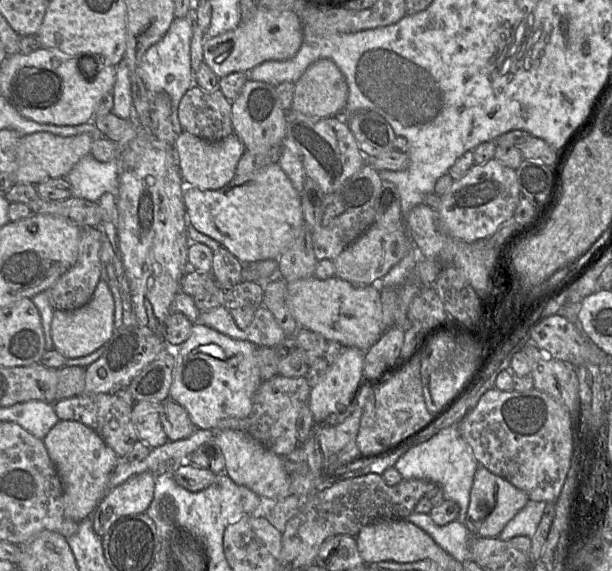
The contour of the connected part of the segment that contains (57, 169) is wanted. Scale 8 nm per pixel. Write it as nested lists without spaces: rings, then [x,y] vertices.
[[[36,132],[22,136],[16,149],[16,183],[37,185],[48,179],[65,177],[83,156],[90,153],[92,142],[92,136],[87,133],[61,137]]]

